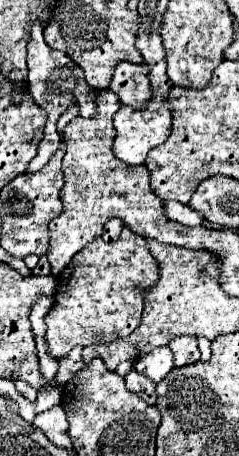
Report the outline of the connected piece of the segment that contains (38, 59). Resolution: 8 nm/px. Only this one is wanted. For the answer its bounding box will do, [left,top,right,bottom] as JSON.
[26,20,96,172]

